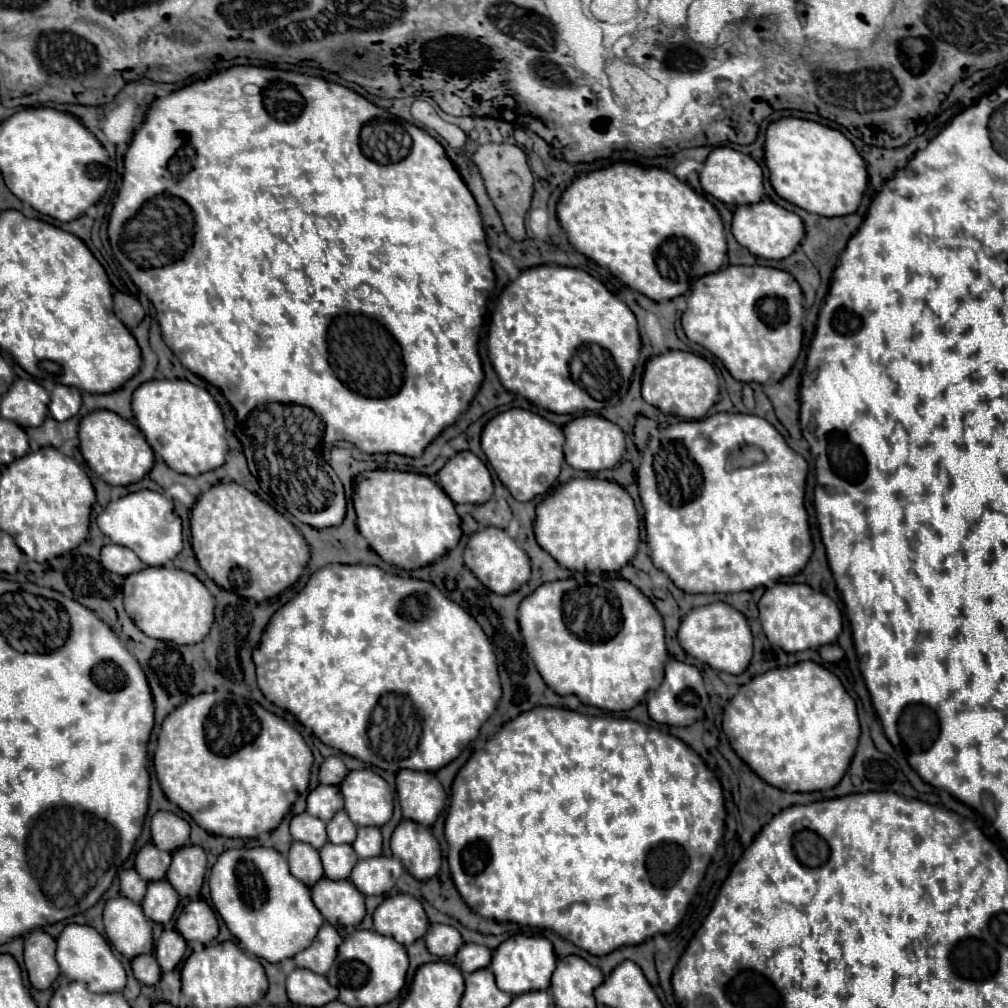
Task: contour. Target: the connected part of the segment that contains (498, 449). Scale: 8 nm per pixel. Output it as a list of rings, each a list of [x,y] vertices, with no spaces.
[[[511,408],[497,414],[481,432],[481,448],[489,464],[513,498],[521,502],[533,500],[553,486],[563,464],[563,444],[565,436],[557,424],[551,424],[543,416],[523,408]]]

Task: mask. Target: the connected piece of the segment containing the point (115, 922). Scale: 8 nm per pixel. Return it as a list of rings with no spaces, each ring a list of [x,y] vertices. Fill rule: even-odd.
[[[125,896],[105,902],[103,910],[105,934],[109,942],[127,958],[153,952],[151,922],[145,918],[141,906]]]

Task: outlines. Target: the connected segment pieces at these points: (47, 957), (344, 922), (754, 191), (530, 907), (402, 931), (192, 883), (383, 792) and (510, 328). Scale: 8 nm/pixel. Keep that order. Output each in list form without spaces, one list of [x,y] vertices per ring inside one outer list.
[[[33,930],[25,936],[25,968],[29,982],[37,990],[45,990],[59,974],[55,962],[55,938],[43,930]]]
[[[321,878],[311,886],[311,898],[331,926],[355,926],[365,916],[365,898],[349,880],[333,882]]]
[[[719,146],[719,148],[711,150],[711,154],[707,156],[707,160],[703,164],[699,178],[701,178],[703,190],[725,204],[753,204],[763,198],[763,170],[761,170],[761,166],[749,154],[741,154],[727,146]]]
[[[537,706],[507,722],[493,738],[487,740],[485,748],[473,752],[465,766],[459,770],[453,782],[453,794],[450,796],[445,820],[445,838],[449,844],[447,860],[453,872],[451,876],[455,888],[473,912],[497,922],[517,922],[535,928],[549,928],[575,946],[601,956],[621,946],[641,944],[655,934],[667,934],[681,922],[687,904],[691,902],[717,848],[723,826],[725,802],[721,782],[705,766],[699,754],[679,738],[627,718],[613,718],[607,714],[589,716],[567,708]]]
[[[405,894],[385,898],[373,914],[375,932],[391,936],[403,946],[409,946],[417,938],[423,938],[427,926],[429,920],[423,912],[421,902]]]
[[[181,846],[173,852],[173,862],[167,870],[169,884],[189,898],[197,898],[207,870],[207,854],[201,846]]]
[[[353,770],[341,782],[345,810],[357,826],[383,826],[393,814],[389,784],[373,770]]]
[[[535,266],[535,268],[527,268],[519,274],[519,278],[515,278],[513,282],[509,282],[505,286],[505,290],[501,292],[493,316],[491,316],[491,324],[489,324],[489,340],[487,340],[487,352],[489,358],[493,362],[493,368],[501,380],[501,384],[505,386],[505,390],[521,394],[523,398],[527,398],[529,402],[537,404],[539,408],[545,408],[549,412],[557,412],[557,414],[575,414],[579,410],[601,410],[607,406],[615,406],[621,396],[627,394],[629,390],[629,382],[631,382],[631,374],[635,368],[635,362],[639,358],[639,330],[637,330],[637,320],[635,314],[627,308],[625,302],[621,302],[615,294],[611,294],[597,278],[593,278],[591,274],[577,270],[577,268],[569,268],[569,266]]]

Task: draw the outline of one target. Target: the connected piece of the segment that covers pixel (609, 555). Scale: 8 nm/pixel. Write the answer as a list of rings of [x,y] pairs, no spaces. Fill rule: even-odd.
[[[571,478],[537,506],[537,544],[569,570],[621,570],[639,546],[639,514],[633,498],[617,484],[599,478]]]

